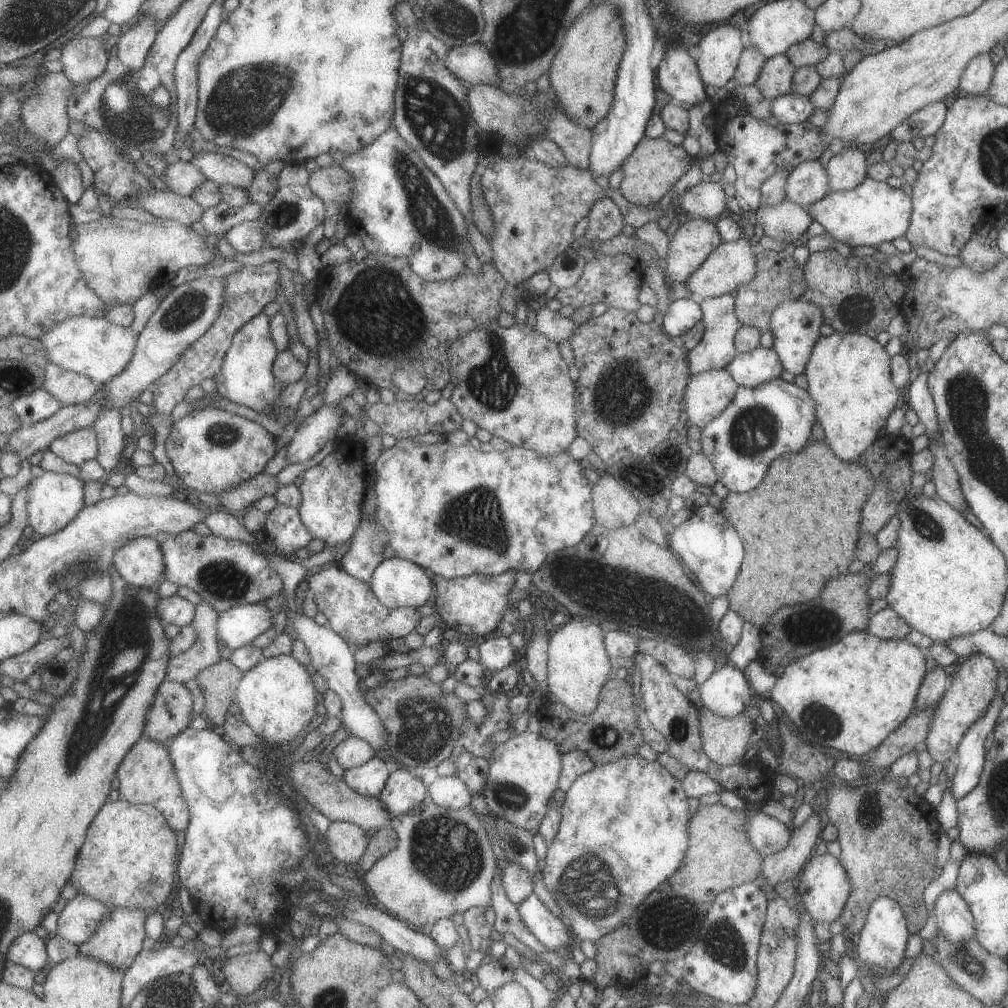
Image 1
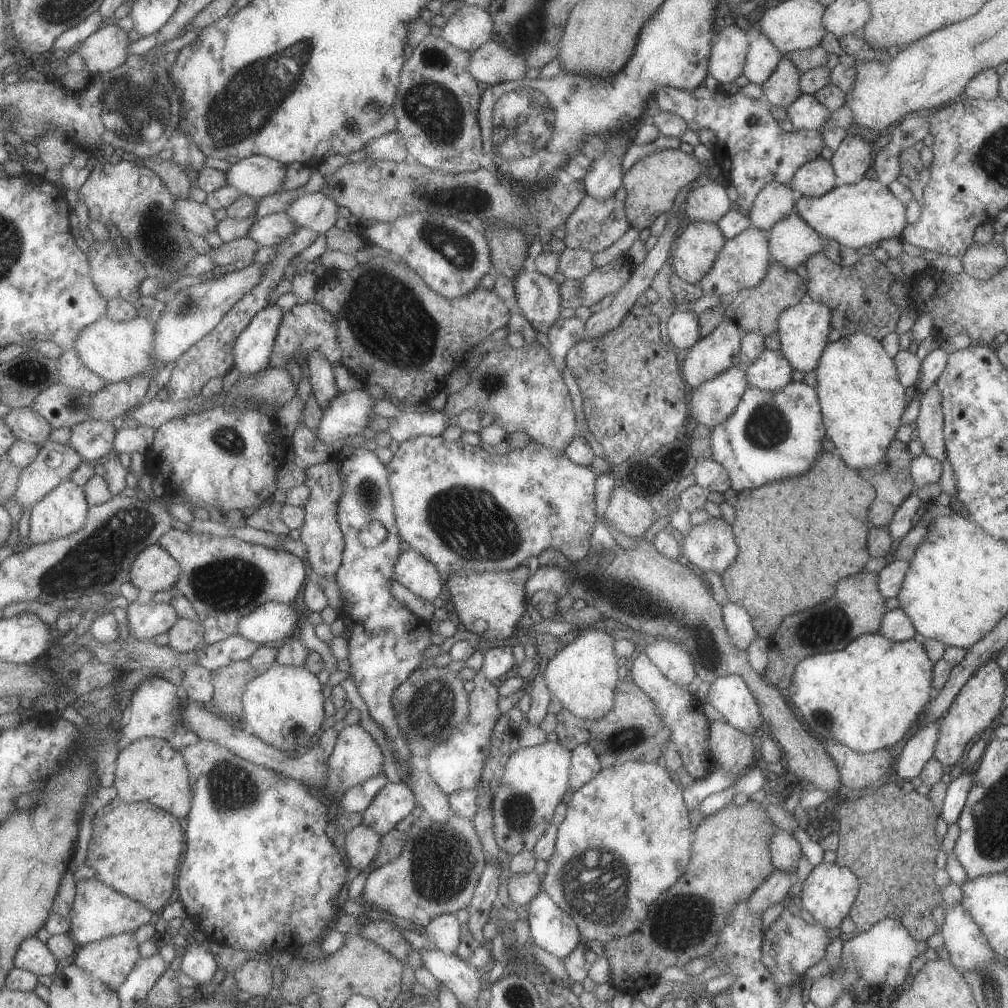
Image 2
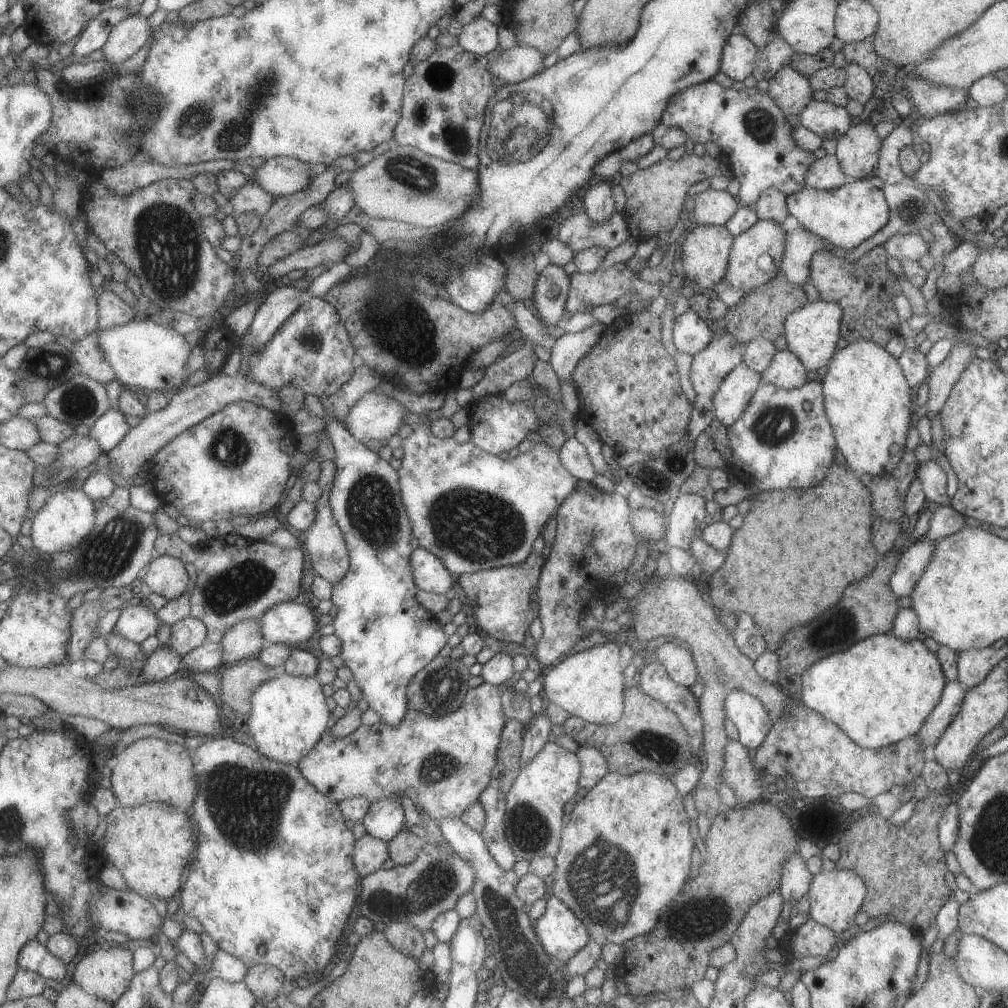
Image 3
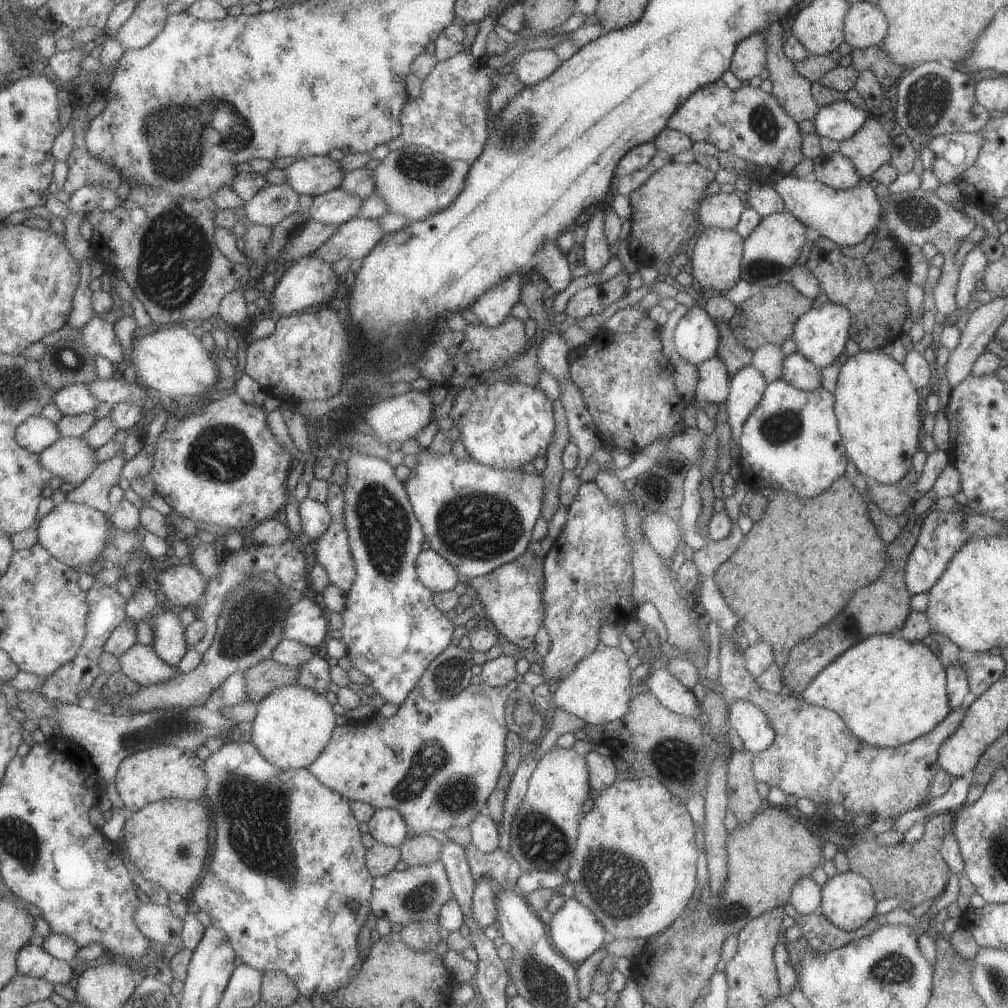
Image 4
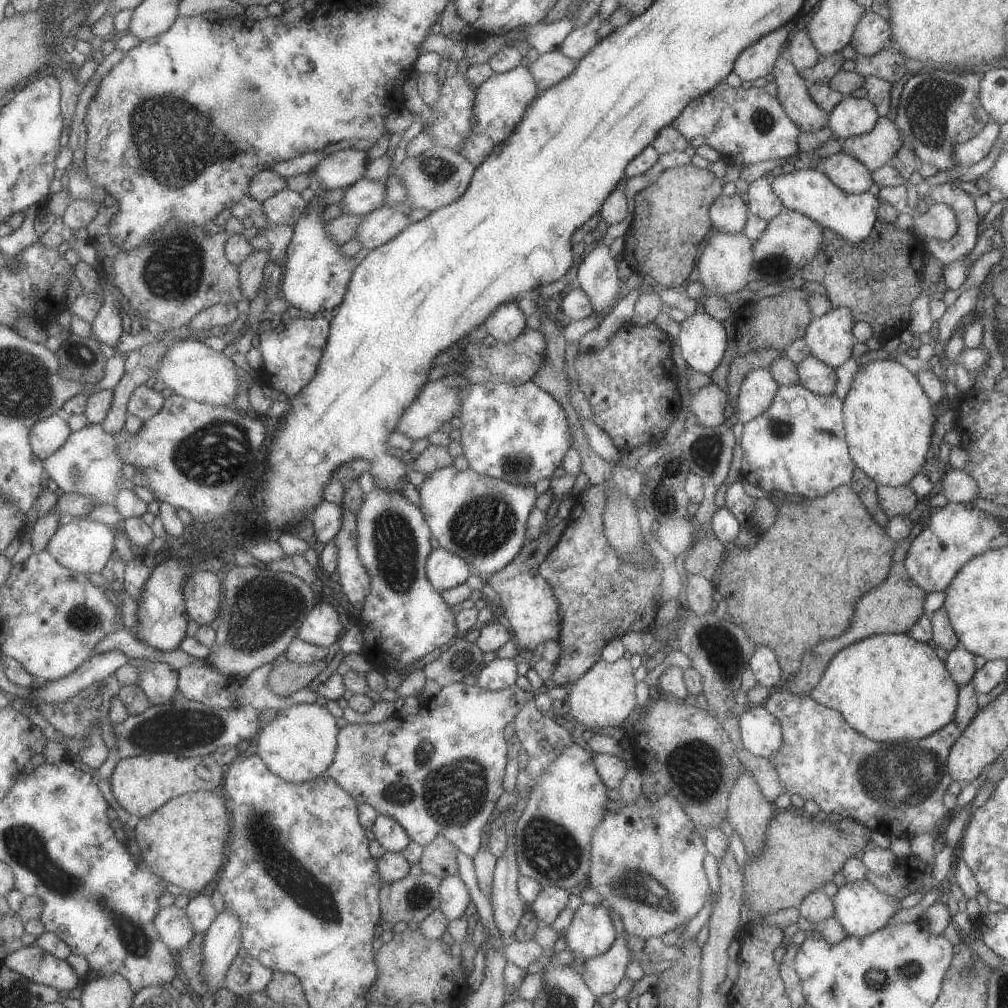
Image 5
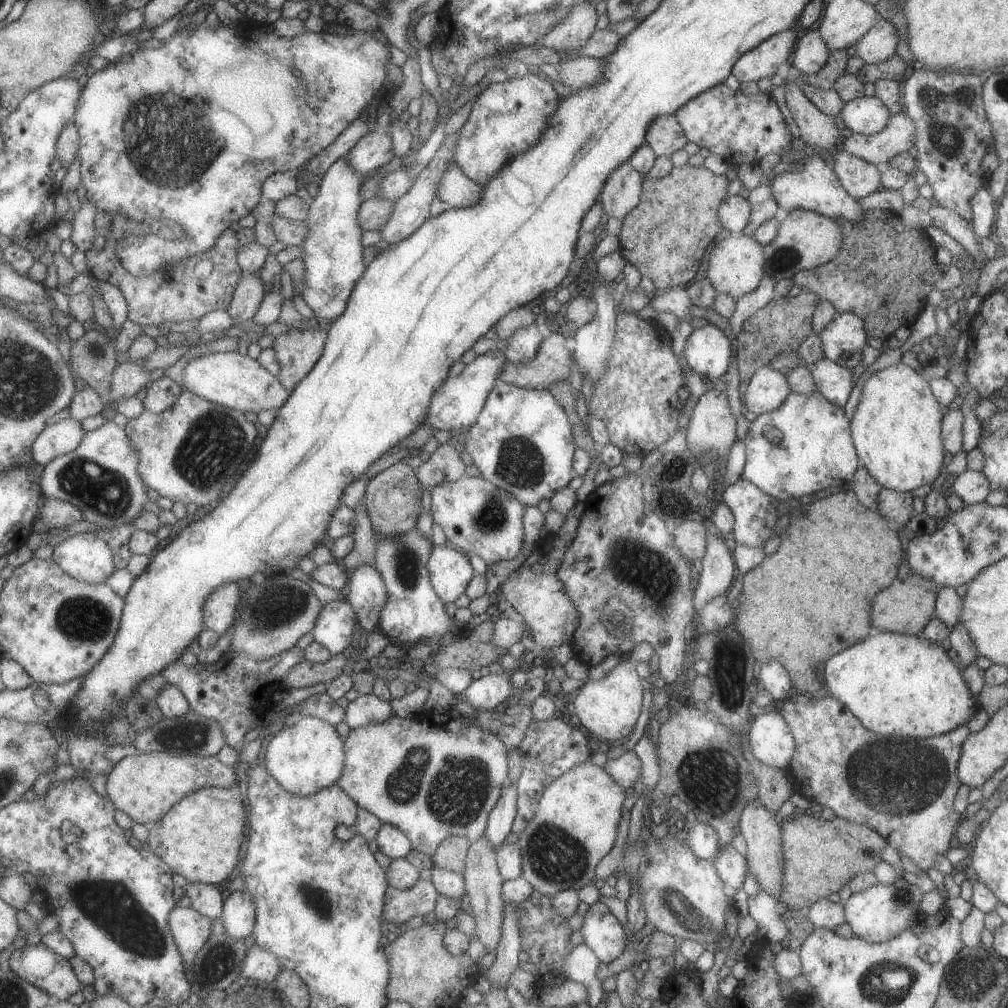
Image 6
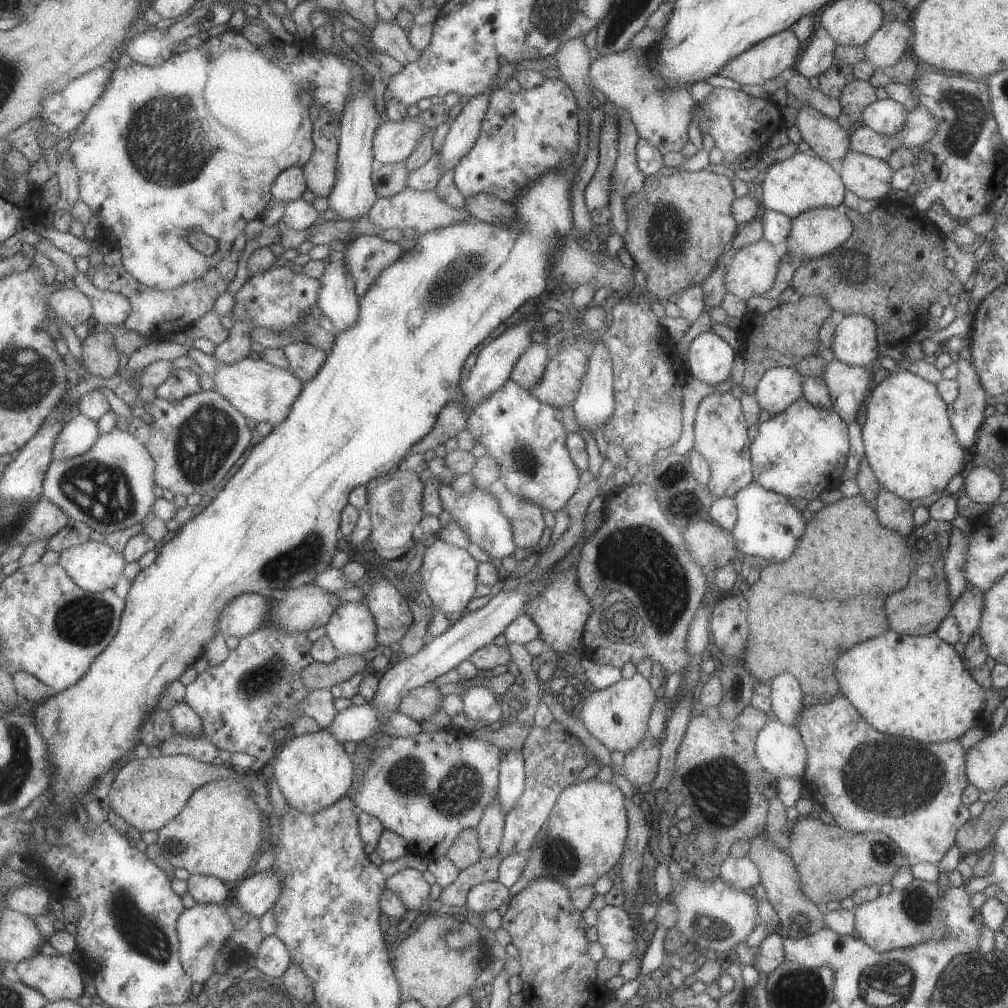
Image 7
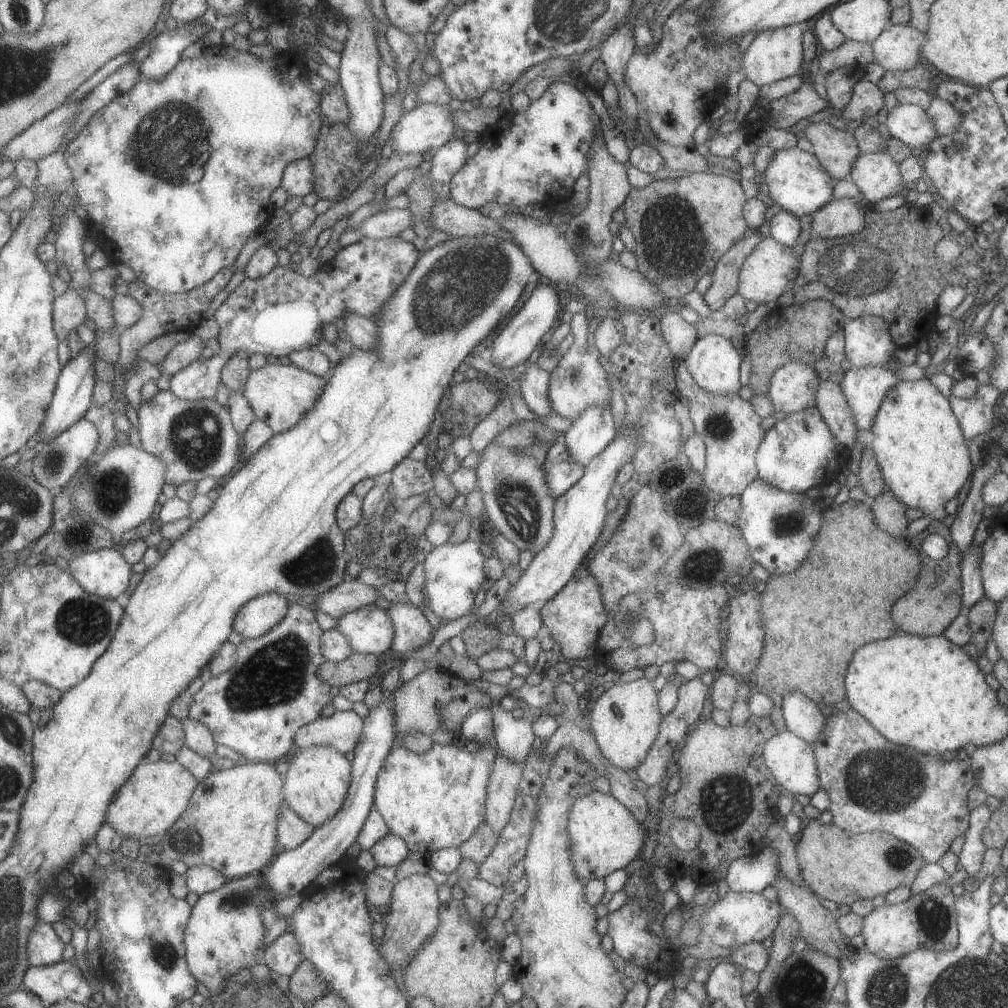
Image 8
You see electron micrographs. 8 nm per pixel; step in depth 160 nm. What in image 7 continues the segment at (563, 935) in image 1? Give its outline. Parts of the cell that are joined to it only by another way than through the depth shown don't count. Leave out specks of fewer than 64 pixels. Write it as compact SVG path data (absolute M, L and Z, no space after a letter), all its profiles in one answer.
M605 905L597 912L597 944L601 944L605 958L619 963L629 960L635 952L633 921L623 908Z

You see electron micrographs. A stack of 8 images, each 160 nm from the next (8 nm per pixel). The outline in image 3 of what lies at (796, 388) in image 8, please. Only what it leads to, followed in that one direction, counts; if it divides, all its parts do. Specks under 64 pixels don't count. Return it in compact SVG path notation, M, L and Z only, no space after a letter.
M743 362L739 363L722 378L713 394L714 418L723 426L731 426L741 416L760 383L758 372L751 370Z

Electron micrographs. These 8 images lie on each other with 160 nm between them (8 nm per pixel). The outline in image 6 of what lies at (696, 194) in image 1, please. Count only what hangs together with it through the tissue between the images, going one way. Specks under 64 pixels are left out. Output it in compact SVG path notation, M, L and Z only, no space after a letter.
M744 193L728 195L717 206L717 218L721 222L724 234L739 234L743 232L748 224L749 216L750 206Z

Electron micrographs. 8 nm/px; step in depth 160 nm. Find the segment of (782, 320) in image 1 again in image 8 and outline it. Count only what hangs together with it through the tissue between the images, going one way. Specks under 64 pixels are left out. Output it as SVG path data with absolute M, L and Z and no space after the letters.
M864 315L857 319L845 320L842 327L845 348L845 358L855 367L883 366L895 359L893 352L897 349L891 342L889 328L881 318Z

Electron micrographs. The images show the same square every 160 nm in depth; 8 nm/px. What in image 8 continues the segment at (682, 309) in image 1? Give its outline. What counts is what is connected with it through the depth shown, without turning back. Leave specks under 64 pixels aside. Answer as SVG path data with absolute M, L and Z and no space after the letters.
M711 329L695 340L695 344L693 344L683 362L695 384L703 390L707 390L711 394L736 394L737 390L741 388L739 383L741 360L741 356L737 354L737 350L733 348L730 340L725 340L723 336L719 336Z

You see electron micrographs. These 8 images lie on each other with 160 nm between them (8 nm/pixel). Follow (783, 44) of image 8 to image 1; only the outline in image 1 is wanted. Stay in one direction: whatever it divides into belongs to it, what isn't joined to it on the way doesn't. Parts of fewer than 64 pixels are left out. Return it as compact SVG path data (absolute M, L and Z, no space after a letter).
M727 22L707 31L693 49L703 84L720 87L732 78L745 45L742 32Z

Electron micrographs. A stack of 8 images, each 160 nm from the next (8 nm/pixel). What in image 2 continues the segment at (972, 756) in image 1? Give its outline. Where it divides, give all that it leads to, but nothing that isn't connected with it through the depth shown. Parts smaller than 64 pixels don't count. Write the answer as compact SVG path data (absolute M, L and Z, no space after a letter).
M956 770L953 779L948 783L939 816L947 824L958 822L958 816L965 806L965 799L971 784L971 771Z

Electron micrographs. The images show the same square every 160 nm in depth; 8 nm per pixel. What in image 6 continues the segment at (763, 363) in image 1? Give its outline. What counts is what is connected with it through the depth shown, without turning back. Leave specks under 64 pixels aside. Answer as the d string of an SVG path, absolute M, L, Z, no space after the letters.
M823 357L809 366L815 390L828 402L844 408L853 385L851 370Z

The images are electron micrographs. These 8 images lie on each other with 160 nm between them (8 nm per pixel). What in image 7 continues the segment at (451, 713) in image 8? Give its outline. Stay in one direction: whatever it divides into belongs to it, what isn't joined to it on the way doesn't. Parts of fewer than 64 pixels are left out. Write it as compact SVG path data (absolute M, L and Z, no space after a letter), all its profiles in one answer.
M428 683L409 690L401 698L398 712L419 724L422 721L429 720L439 710L439 704L443 700L443 695L441 695L440 690L437 690L437 687L433 683Z

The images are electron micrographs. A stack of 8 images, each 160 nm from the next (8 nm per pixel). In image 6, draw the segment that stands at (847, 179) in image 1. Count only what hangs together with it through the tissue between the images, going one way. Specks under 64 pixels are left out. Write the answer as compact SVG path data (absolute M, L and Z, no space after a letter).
M903 112L896 113L889 116L885 127L876 134L845 133L839 143L839 150L882 168L897 154L912 151L913 134L913 122Z

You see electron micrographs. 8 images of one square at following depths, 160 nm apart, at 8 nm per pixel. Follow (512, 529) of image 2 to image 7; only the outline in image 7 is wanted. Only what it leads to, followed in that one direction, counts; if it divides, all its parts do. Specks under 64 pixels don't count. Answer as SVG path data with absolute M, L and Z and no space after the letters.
M441 485L438 490L441 500L441 510L450 514L450 519L465 530L465 538L471 544L475 544L485 552L491 559L503 560L511 557L518 547L512 532L510 521L501 514L499 502L493 498L491 492L483 492L479 488L471 488L469 494L459 494L451 486Z

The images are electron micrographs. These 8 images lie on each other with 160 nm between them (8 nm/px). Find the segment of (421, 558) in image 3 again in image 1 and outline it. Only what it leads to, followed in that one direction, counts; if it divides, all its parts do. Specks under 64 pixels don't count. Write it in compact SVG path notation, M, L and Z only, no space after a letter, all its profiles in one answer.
M399 557L385 559L377 565L369 581L375 598L388 609L423 606L433 588L424 567Z

